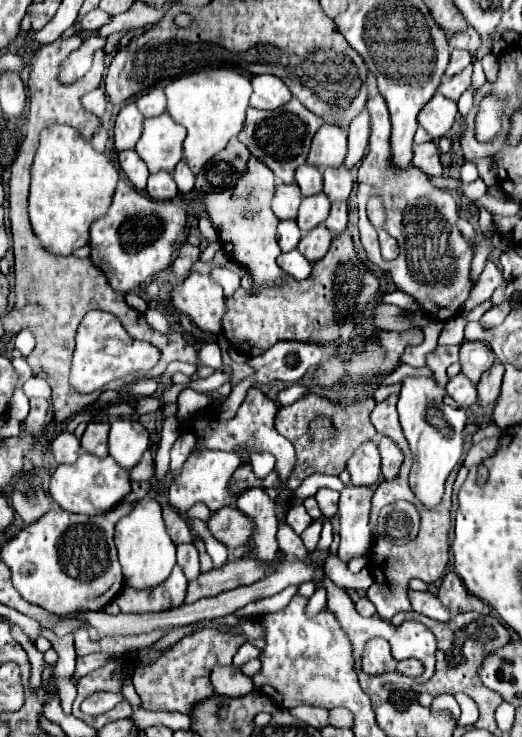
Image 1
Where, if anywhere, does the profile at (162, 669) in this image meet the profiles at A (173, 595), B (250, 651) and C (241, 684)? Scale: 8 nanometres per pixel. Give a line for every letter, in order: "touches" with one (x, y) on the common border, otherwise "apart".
A: apart
B: touches (236, 652)
C: touches (210, 675)

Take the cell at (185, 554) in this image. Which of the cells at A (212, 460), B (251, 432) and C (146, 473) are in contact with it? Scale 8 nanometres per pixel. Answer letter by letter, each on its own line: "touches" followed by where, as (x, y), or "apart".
A: apart
B: apart
C: apart

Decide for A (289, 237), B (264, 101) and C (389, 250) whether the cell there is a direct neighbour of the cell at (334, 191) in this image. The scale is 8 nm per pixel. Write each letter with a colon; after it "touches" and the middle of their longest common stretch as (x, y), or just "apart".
A: apart
B: apart
C: apart

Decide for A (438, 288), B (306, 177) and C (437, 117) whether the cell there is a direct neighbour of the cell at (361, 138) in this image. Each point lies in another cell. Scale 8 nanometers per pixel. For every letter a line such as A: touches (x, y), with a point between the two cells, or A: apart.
A: touches (368, 134)
B: apart
C: apart

